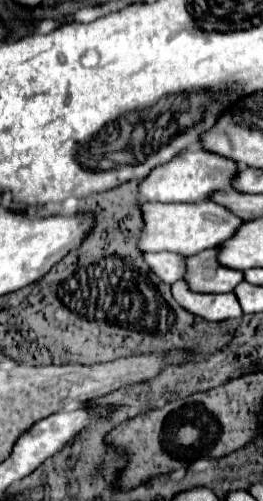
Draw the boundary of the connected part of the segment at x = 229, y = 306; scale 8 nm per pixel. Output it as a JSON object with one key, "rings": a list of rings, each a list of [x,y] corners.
{"rings":[[[177,281],[171,285],[171,293],[175,301],[185,307],[185,311],[207,319],[207,321],[225,321],[225,319],[235,319],[241,317],[243,311],[237,303],[237,297],[233,293],[215,293],[215,295],[205,295],[205,293],[193,293],[183,281]]]}

